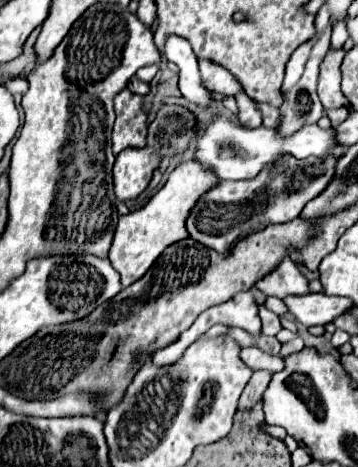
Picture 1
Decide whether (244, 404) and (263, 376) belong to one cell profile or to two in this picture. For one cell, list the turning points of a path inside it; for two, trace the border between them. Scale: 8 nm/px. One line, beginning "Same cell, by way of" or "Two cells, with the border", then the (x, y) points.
Same cell, by way of (257, 392)

